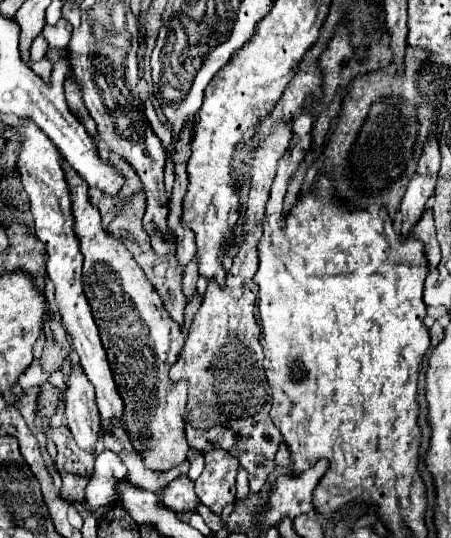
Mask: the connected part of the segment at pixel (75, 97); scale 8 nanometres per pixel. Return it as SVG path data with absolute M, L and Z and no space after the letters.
M69 76L67 82L65 82L65 98L67 98L67 106L69 106L69 110L71 110L71 112L85 124L87 132L93 136L93 134L97 132L97 124L91 120L91 114L89 114L87 108L83 106L79 86L77 86L77 82L73 82L71 76Z

